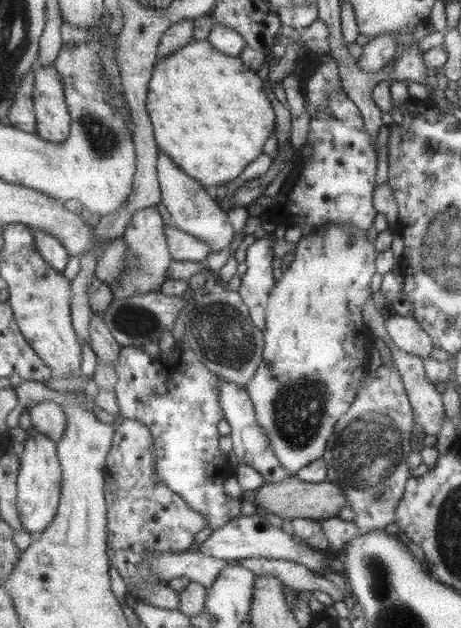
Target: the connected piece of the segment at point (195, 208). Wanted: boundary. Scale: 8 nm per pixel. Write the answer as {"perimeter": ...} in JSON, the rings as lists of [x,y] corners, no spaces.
{"perimeter":[[[157,151],[155,163],[160,201],[166,207],[172,225],[189,235],[193,235],[193,237],[197,237],[199,241],[207,243],[211,252],[225,249],[231,243],[235,232],[227,219],[226,212],[221,209],[212,193],[204,189],[197,180],[185,175],[163,151]]]}

